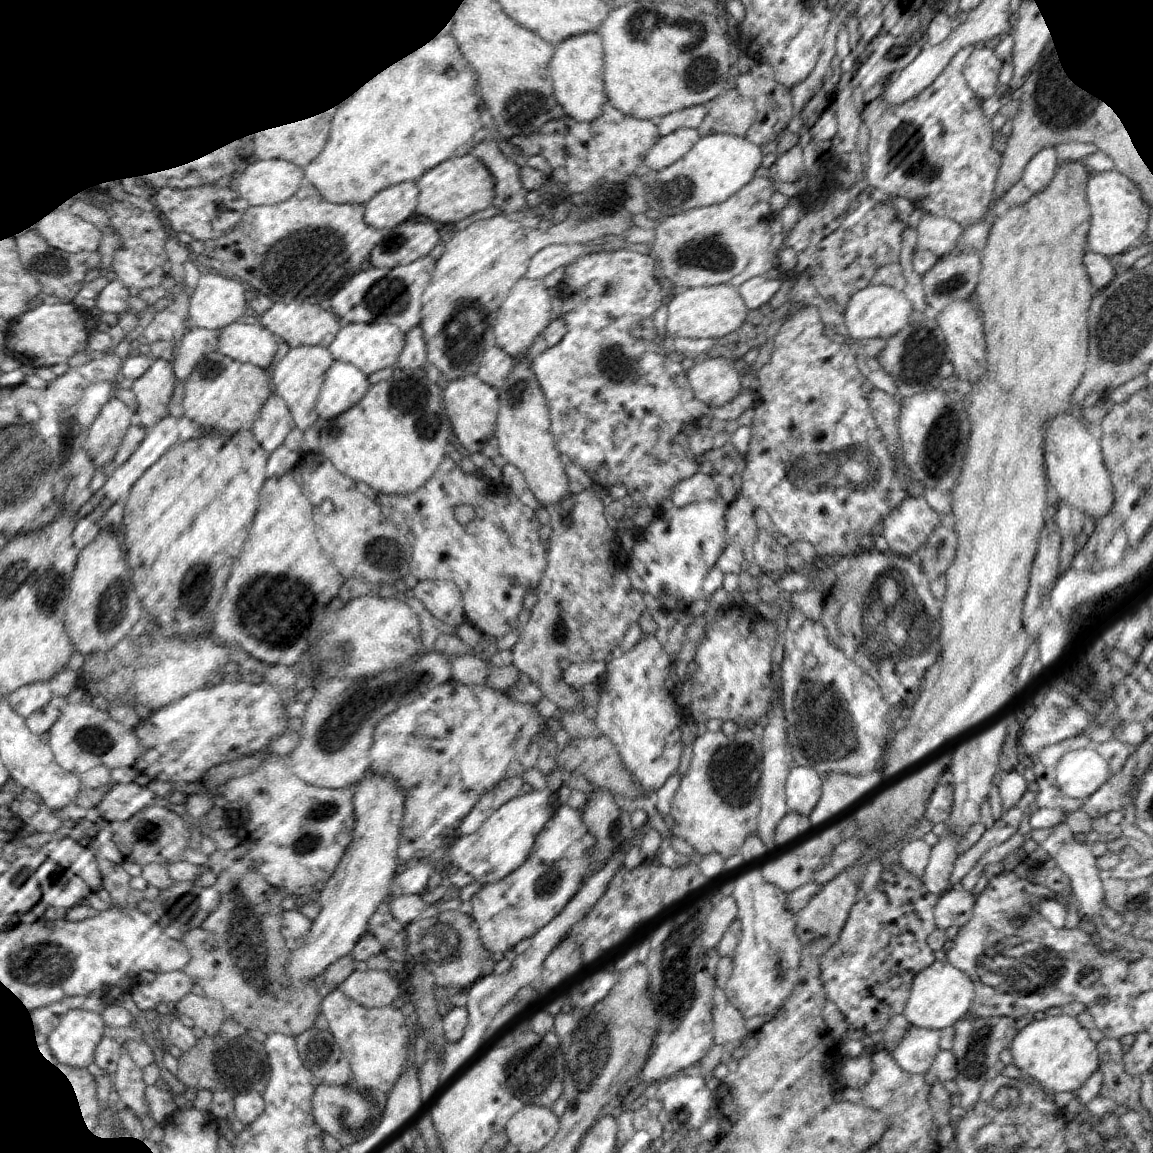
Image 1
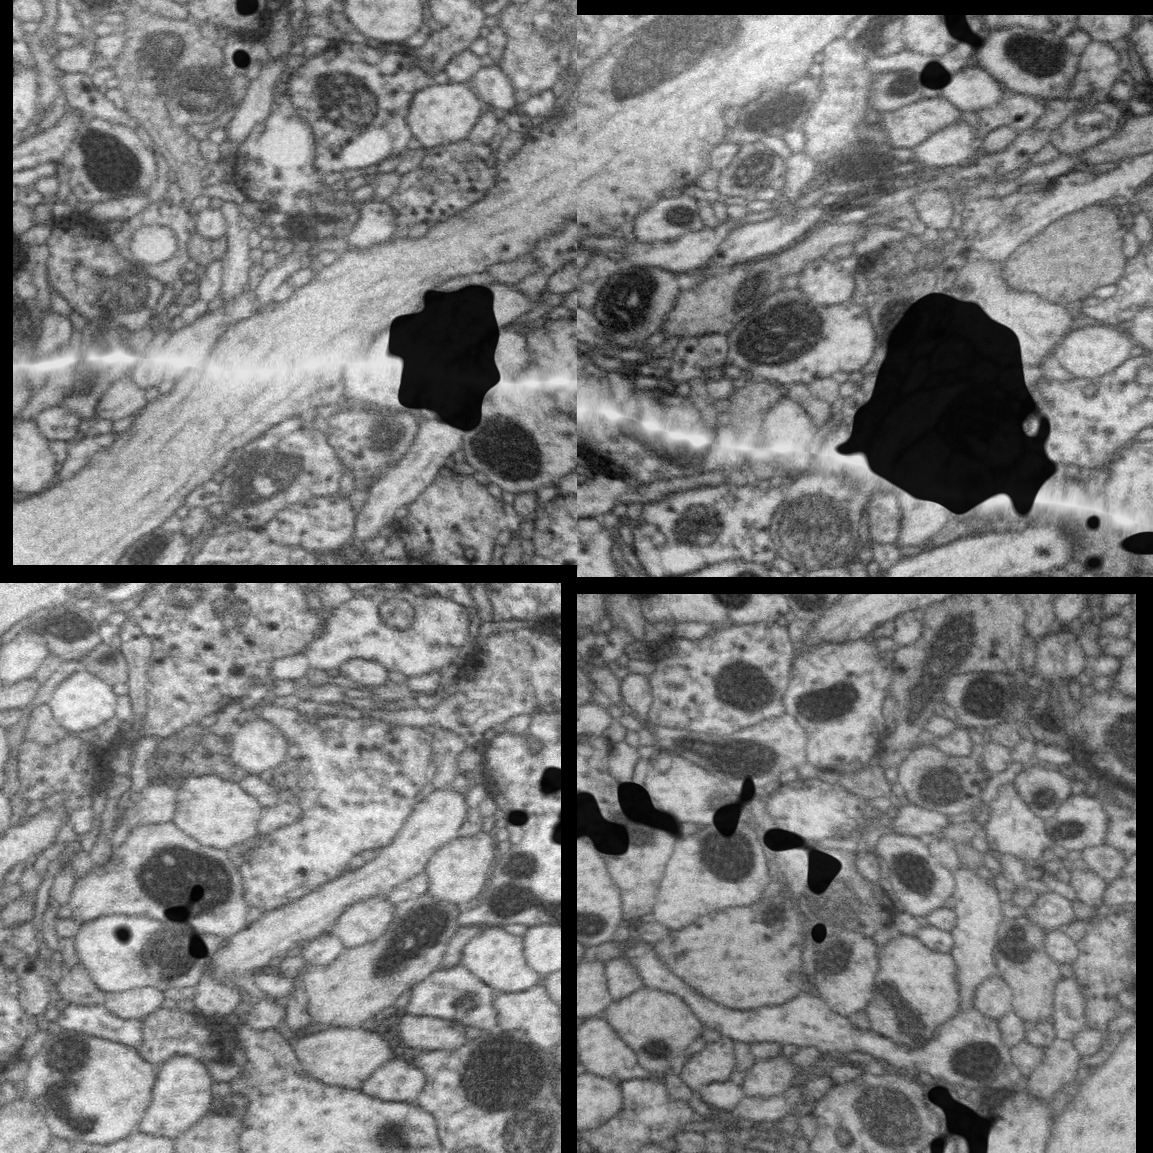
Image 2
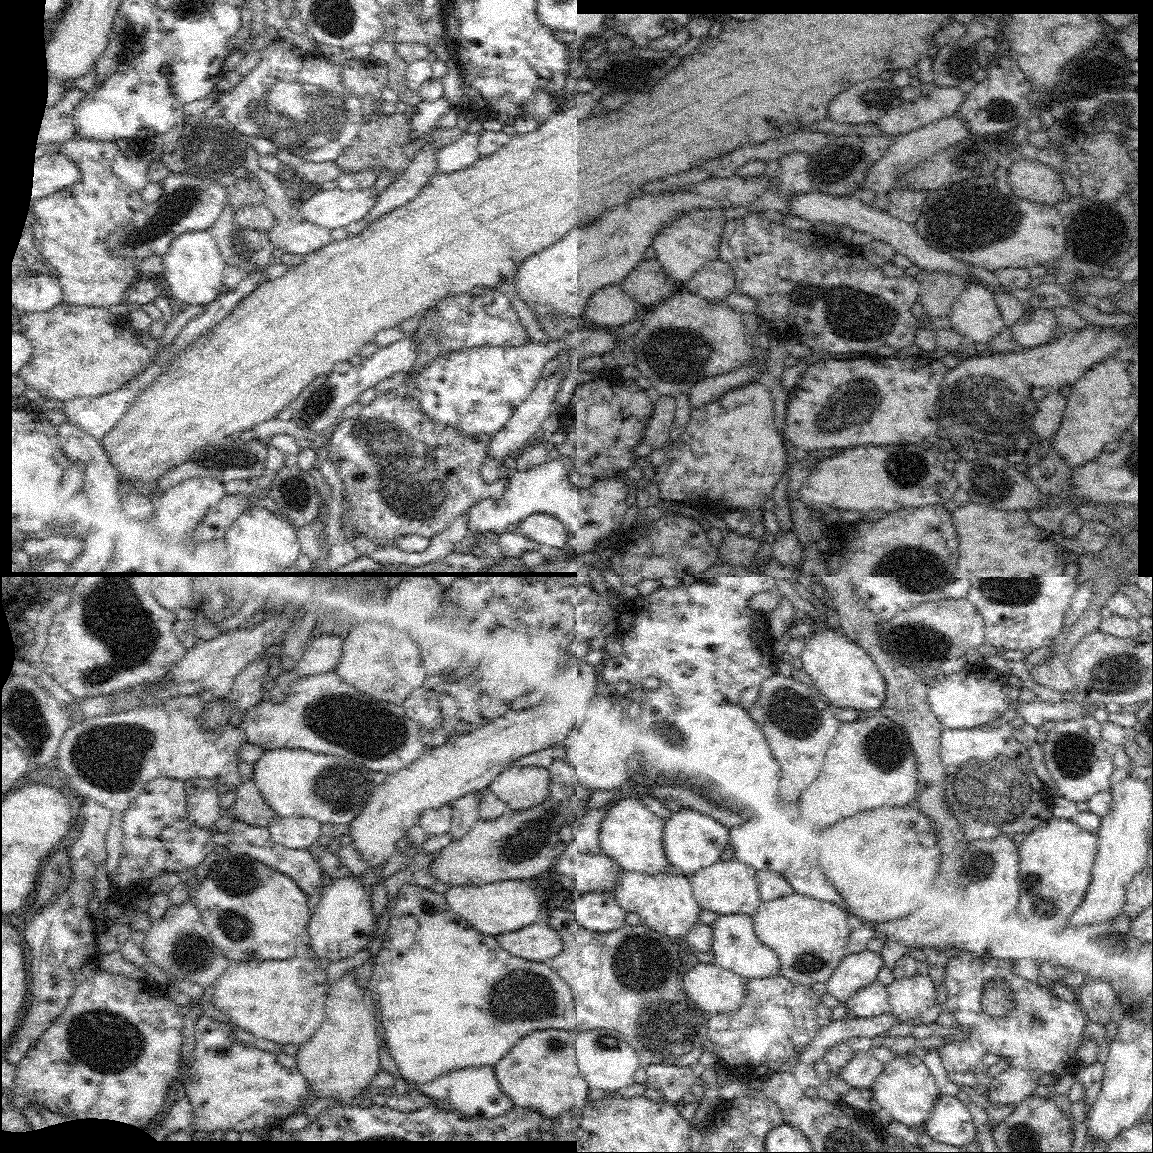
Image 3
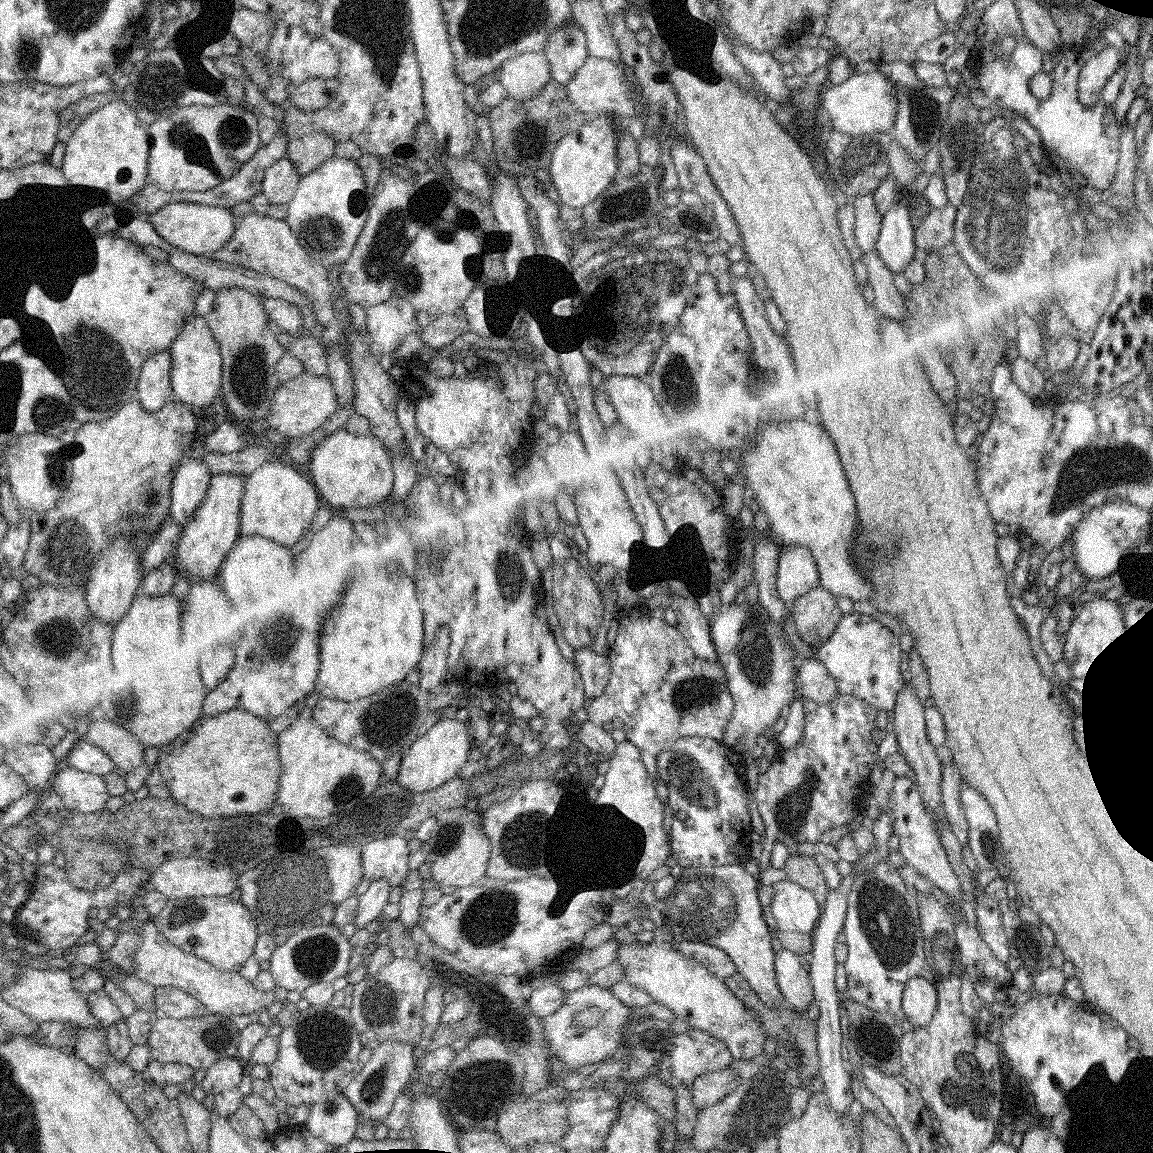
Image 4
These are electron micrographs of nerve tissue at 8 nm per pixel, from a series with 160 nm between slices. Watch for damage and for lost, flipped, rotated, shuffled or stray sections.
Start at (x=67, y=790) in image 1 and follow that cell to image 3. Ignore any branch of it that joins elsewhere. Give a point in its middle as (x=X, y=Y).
(x=1122, y=848)

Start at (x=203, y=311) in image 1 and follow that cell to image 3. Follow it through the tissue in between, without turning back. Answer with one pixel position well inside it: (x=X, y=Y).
(x=715, y=990)

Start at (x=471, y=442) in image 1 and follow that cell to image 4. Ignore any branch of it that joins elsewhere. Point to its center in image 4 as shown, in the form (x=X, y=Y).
(x=348, y=470)

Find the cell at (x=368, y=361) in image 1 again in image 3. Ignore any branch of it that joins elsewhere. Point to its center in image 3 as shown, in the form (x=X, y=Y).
(x=630, y=834)

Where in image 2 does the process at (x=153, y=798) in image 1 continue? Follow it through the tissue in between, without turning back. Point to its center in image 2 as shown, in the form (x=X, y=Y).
(x=914, y=821)

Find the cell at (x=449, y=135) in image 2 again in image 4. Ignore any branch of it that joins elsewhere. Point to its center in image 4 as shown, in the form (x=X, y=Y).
(x=1096, y=648)

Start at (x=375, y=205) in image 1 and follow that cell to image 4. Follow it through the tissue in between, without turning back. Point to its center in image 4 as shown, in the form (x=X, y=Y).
(x=153, y=391)

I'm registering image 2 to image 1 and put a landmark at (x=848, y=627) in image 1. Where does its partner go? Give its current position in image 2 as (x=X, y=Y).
(x=308, y=488)

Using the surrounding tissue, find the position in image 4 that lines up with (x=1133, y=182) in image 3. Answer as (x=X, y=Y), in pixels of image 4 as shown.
(x=918, y=1091)

